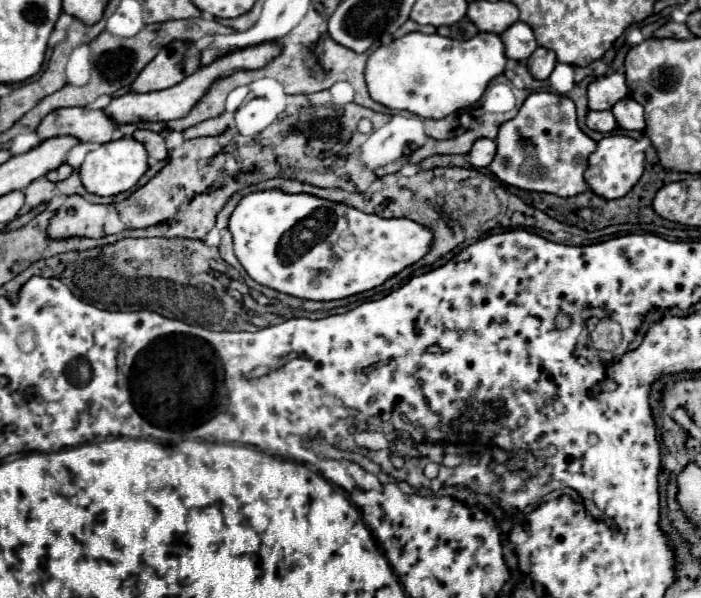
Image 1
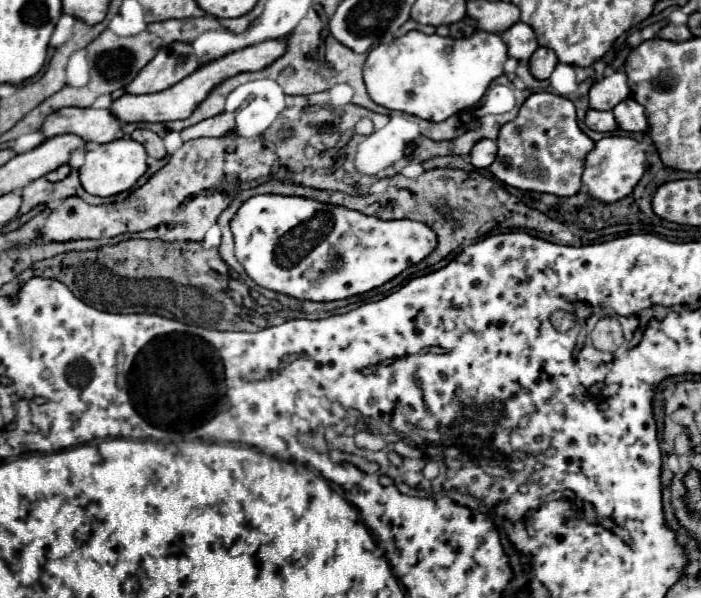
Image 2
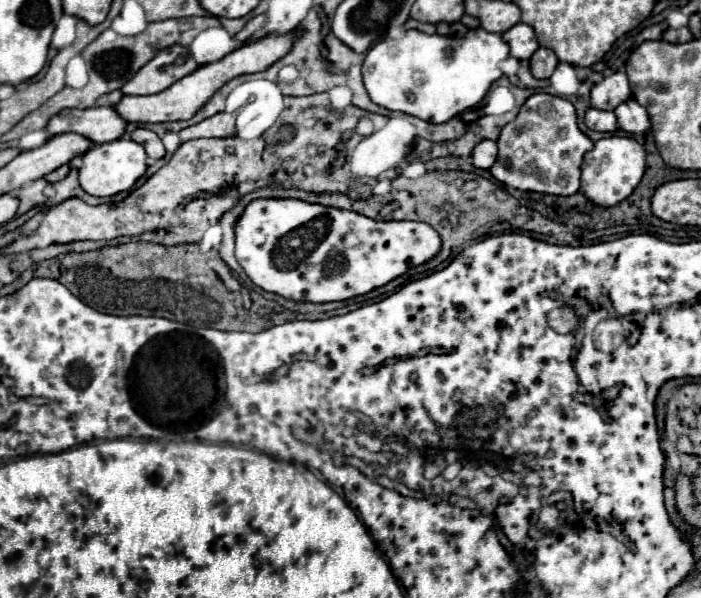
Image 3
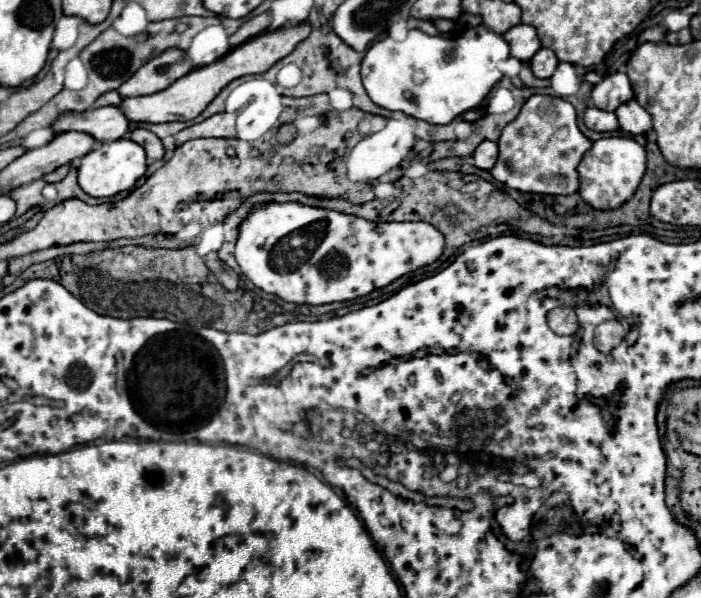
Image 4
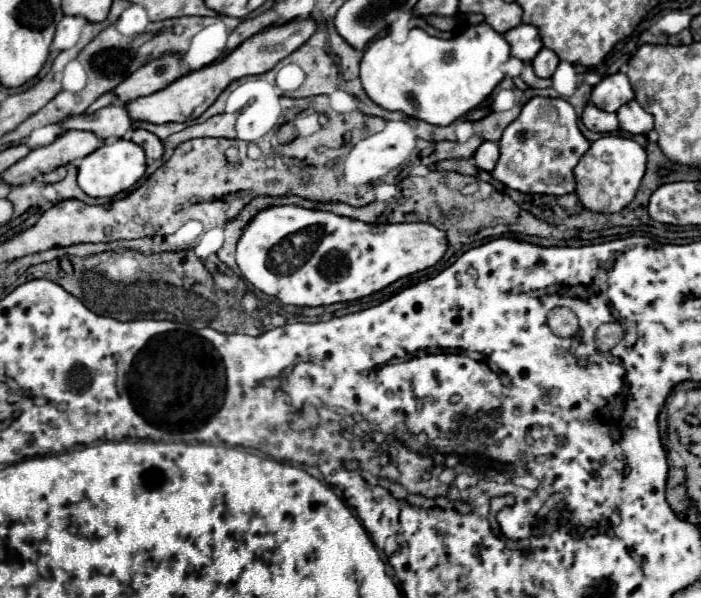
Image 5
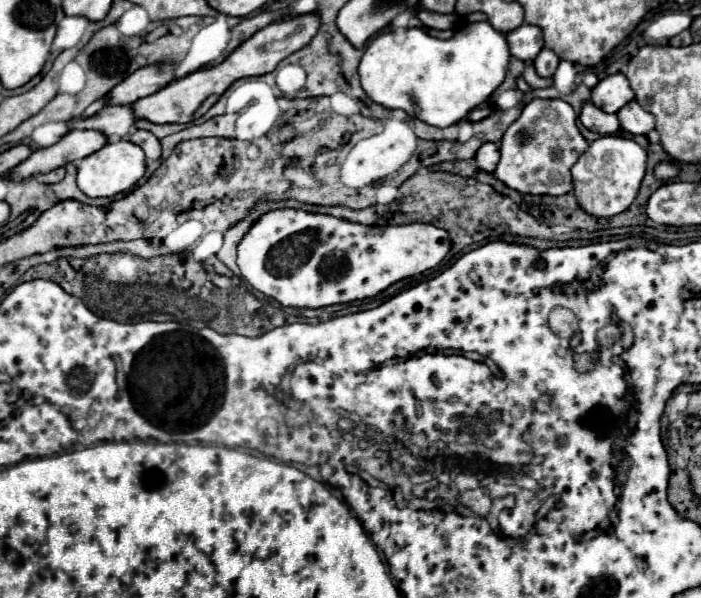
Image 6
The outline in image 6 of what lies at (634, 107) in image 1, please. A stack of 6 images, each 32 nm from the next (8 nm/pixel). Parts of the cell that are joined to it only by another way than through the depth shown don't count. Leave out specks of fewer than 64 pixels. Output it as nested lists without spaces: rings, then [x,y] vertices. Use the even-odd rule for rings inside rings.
[[[636,100],[622,106],[616,116],[620,120],[622,130],[626,130],[630,134],[648,134],[656,124],[654,116],[650,112],[646,112]]]

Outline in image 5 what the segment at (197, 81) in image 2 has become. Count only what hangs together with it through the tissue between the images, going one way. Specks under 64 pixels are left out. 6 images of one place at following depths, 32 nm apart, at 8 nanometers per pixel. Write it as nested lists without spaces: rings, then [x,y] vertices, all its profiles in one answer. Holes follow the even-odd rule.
[[[310,16],[304,20],[296,20],[296,22],[292,20],[292,24],[268,26],[262,32],[248,38],[246,42],[242,42],[222,62],[188,72],[186,76],[172,82],[170,86],[162,88],[160,92],[154,92],[150,96],[136,98],[136,100],[128,102],[126,104],[128,114],[132,120],[146,120],[152,124],[192,122],[192,120],[200,118],[216,102],[216,98],[230,86],[230,82],[244,78],[244,76],[256,76],[256,74],[264,74],[264,72],[272,70],[280,60],[284,60],[288,54],[292,54],[302,44],[306,44],[314,32],[316,32],[316,20],[312,20]]]

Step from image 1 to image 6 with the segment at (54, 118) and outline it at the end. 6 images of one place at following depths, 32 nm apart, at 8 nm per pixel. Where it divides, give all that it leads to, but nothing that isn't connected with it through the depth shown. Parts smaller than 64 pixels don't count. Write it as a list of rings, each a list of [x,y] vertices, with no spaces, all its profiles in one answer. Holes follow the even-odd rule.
[[[106,106],[88,120],[74,120],[74,128],[100,130],[110,140],[128,136],[130,132],[134,132],[134,124],[136,124],[136,114],[132,112],[132,106]]]

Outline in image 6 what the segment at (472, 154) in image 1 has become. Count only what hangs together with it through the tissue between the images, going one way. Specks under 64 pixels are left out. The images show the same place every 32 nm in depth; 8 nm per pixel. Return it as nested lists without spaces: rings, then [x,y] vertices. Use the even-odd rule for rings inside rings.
[[[492,142],[482,144],[480,150],[476,152],[476,158],[474,158],[476,166],[484,172],[494,172],[498,160],[500,160],[500,148],[498,148],[498,144],[492,144]]]

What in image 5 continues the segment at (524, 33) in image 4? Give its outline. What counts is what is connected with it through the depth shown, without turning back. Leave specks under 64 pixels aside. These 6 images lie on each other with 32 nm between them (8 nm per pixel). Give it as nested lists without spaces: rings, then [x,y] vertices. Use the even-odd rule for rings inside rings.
[[[520,24],[520,26],[512,28],[510,32],[504,34],[504,38],[510,44],[510,54],[522,62],[532,60],[536,56],[536,52],[540,52],[540,48],[542,48],[538,28],[530,26],[530,24]]]

